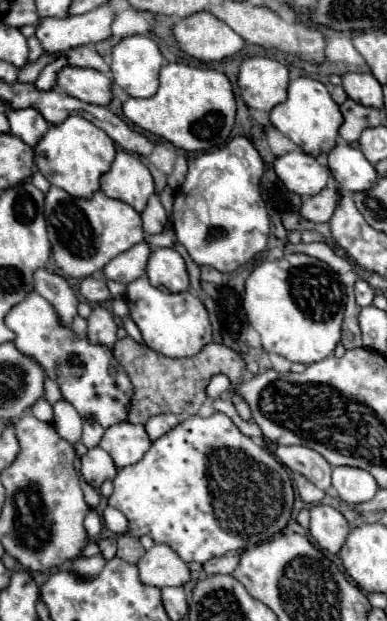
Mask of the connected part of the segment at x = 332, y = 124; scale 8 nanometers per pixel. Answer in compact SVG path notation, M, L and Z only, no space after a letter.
M296 78L288 86L286 102L270 110L270 122L278 132L282 132L286 138L298 144L306 154L316 156L320 152L330 152L334 148L338 140L338 128L342 124L342 114L322 82L312 78Z

